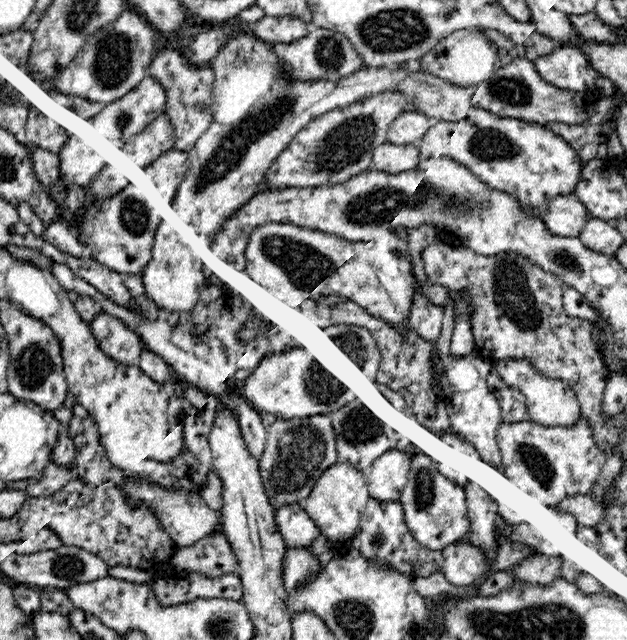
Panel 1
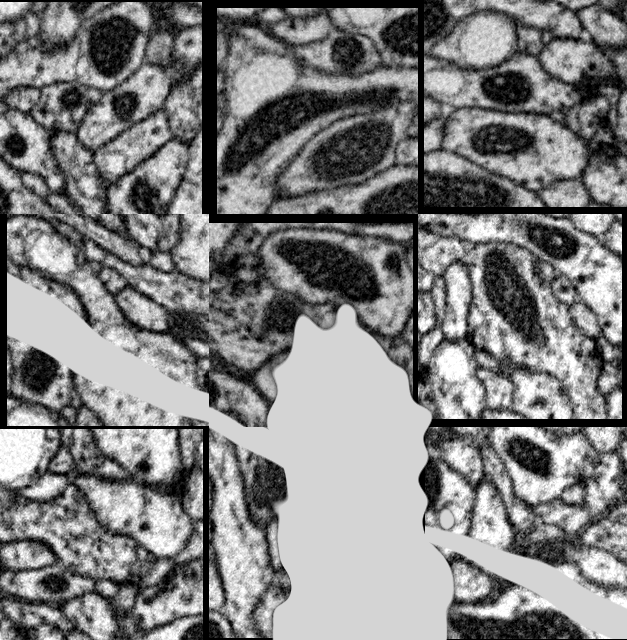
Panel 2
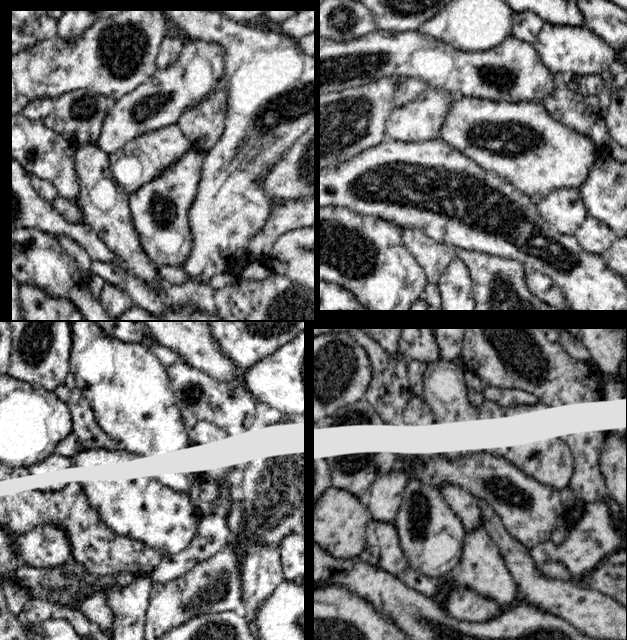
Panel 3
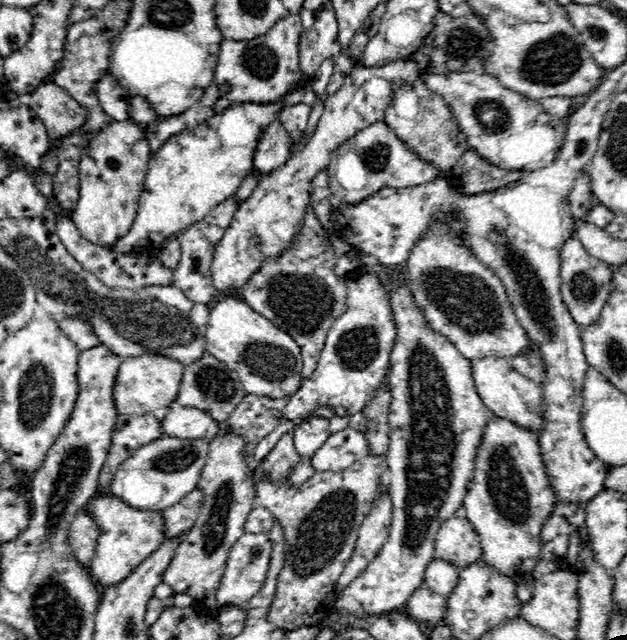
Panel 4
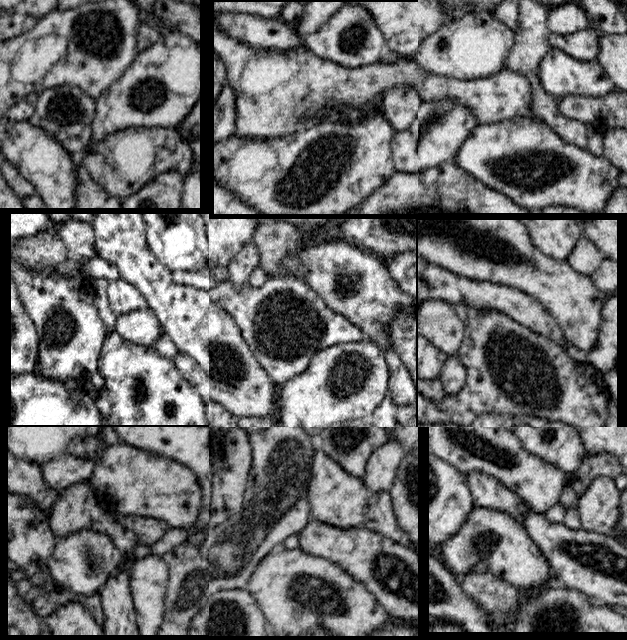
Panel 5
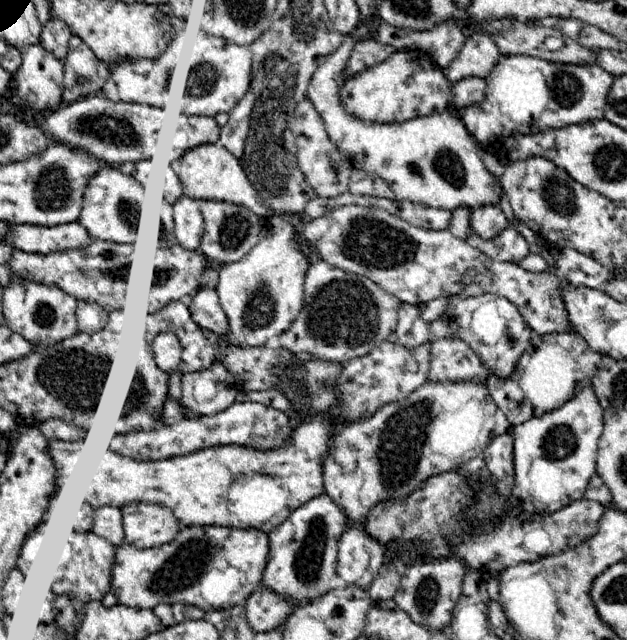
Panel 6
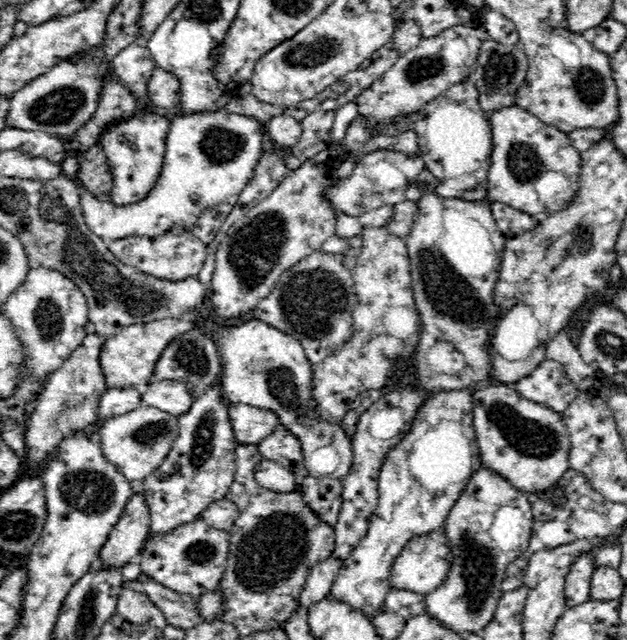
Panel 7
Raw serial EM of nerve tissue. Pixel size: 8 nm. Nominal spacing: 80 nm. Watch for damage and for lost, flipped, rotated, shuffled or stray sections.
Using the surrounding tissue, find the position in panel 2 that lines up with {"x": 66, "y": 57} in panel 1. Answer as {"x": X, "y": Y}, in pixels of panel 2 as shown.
{"x": 67, "y": 46}

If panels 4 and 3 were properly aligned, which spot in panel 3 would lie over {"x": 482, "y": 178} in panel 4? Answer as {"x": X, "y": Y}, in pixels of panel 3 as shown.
{"x": 217, "y": 119}

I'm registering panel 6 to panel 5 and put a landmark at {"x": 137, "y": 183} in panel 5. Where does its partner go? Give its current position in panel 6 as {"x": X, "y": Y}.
{"x": 534, "y": 358}

